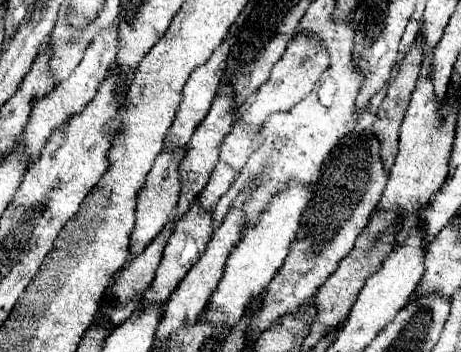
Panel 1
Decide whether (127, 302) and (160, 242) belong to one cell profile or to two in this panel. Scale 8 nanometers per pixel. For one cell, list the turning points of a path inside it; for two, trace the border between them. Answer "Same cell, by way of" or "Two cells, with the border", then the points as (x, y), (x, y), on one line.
Same cell, by way of (123, 298)

